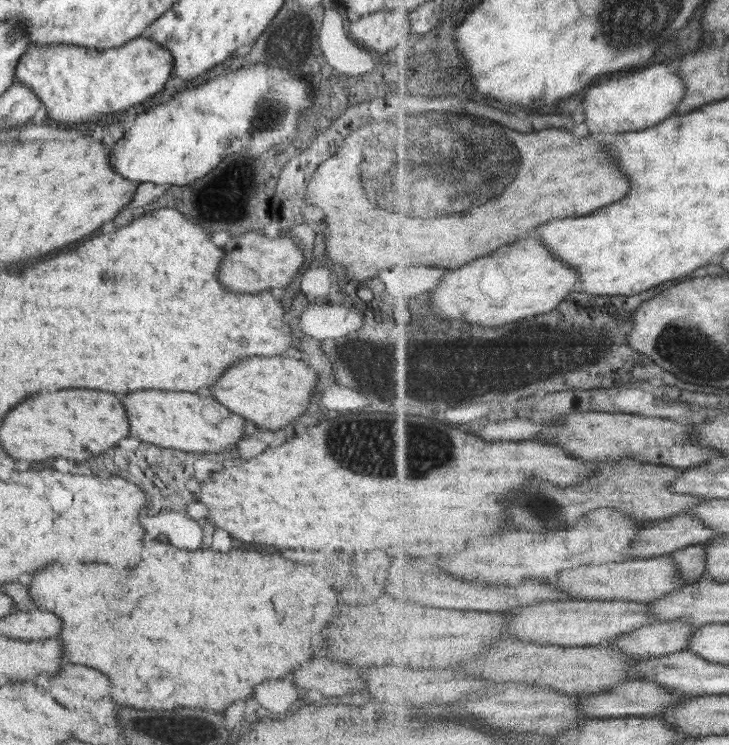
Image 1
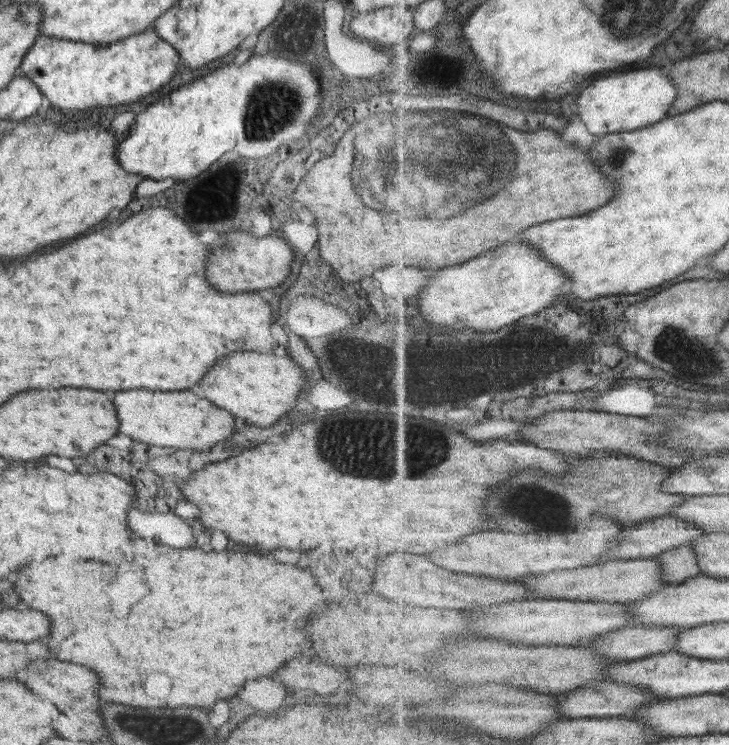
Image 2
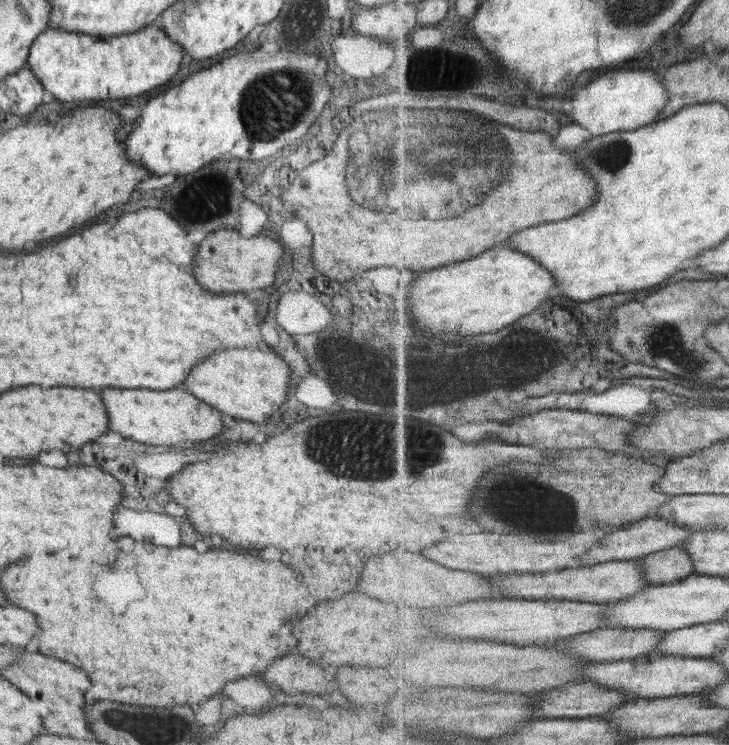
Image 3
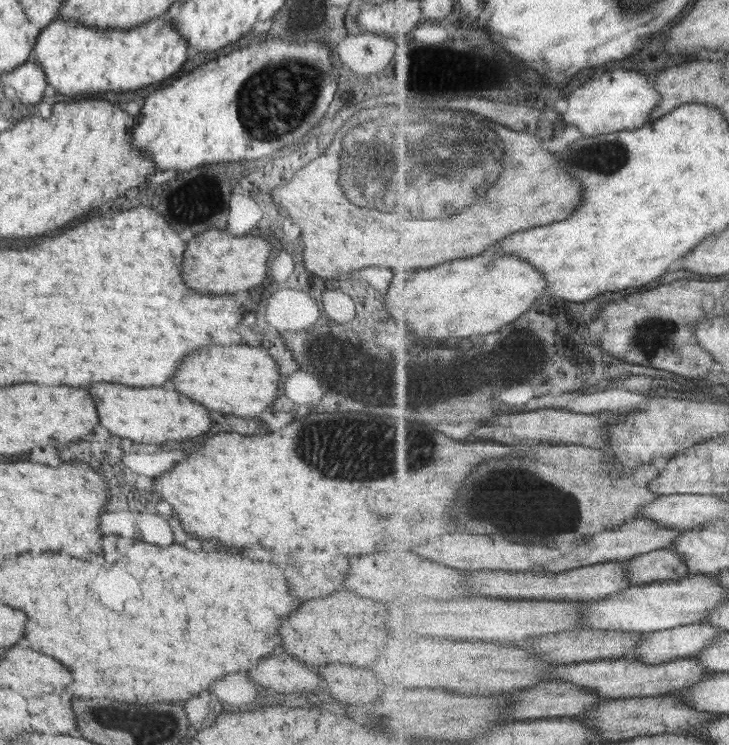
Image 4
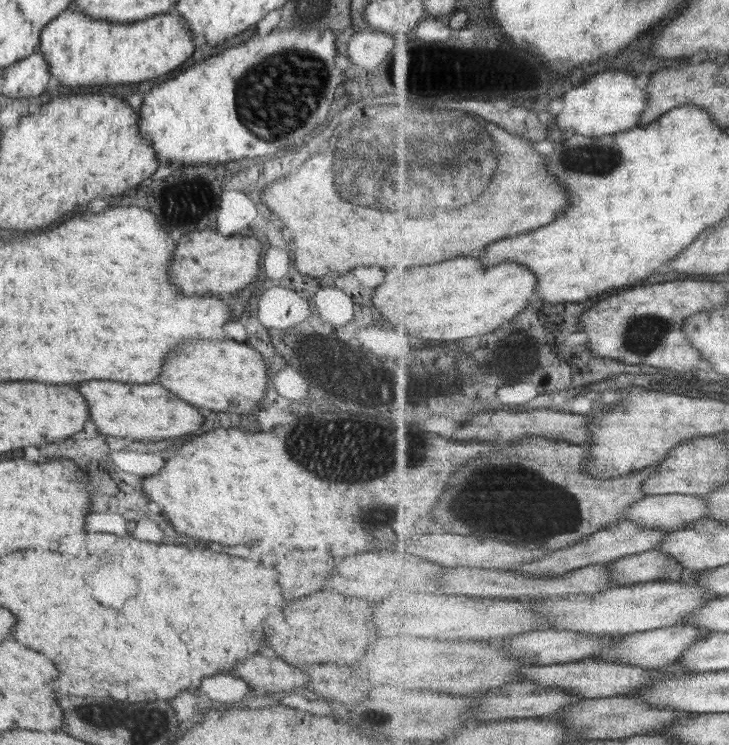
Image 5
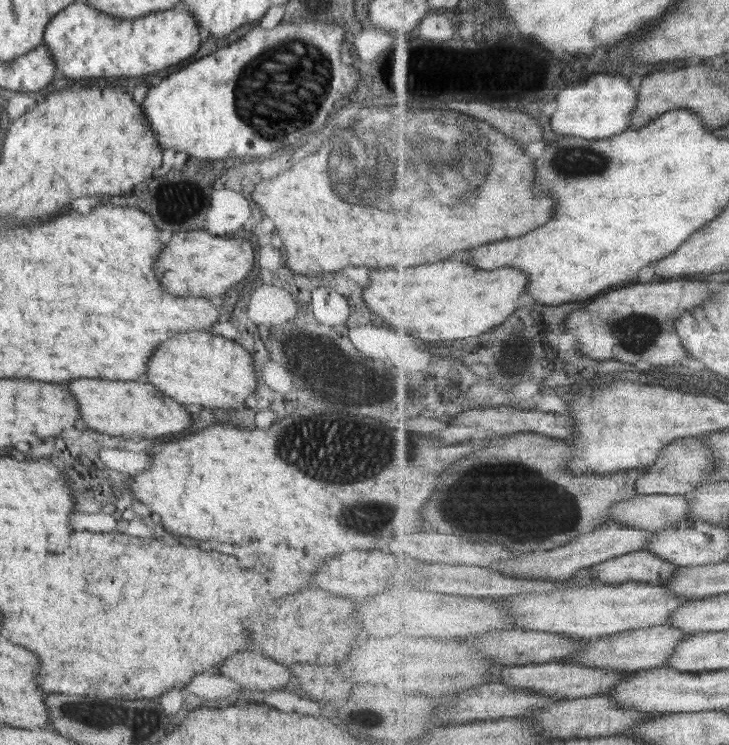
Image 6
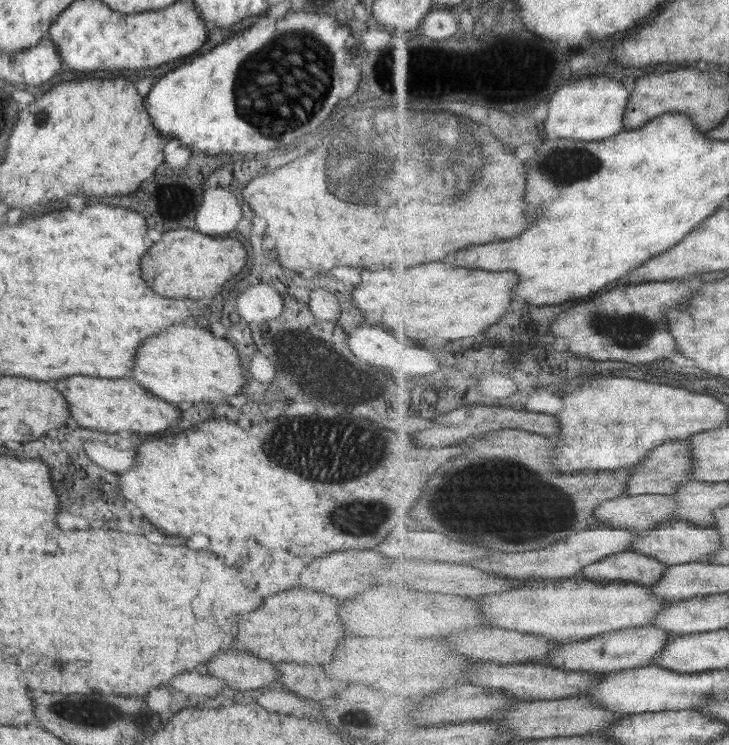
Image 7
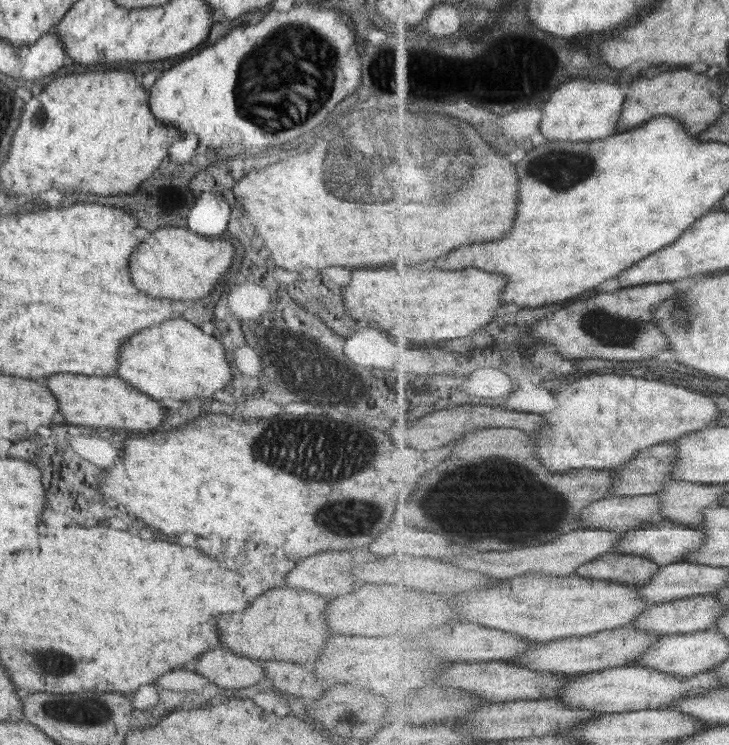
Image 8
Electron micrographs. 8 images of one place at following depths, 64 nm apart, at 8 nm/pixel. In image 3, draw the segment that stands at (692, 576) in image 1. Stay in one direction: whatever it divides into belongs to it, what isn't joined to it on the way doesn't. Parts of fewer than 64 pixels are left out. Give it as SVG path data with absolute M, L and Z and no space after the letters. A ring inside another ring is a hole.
M685 545L649 554L642 560L643 566L646 567L646 578L652 585L675 583L698 574L693 555Z

